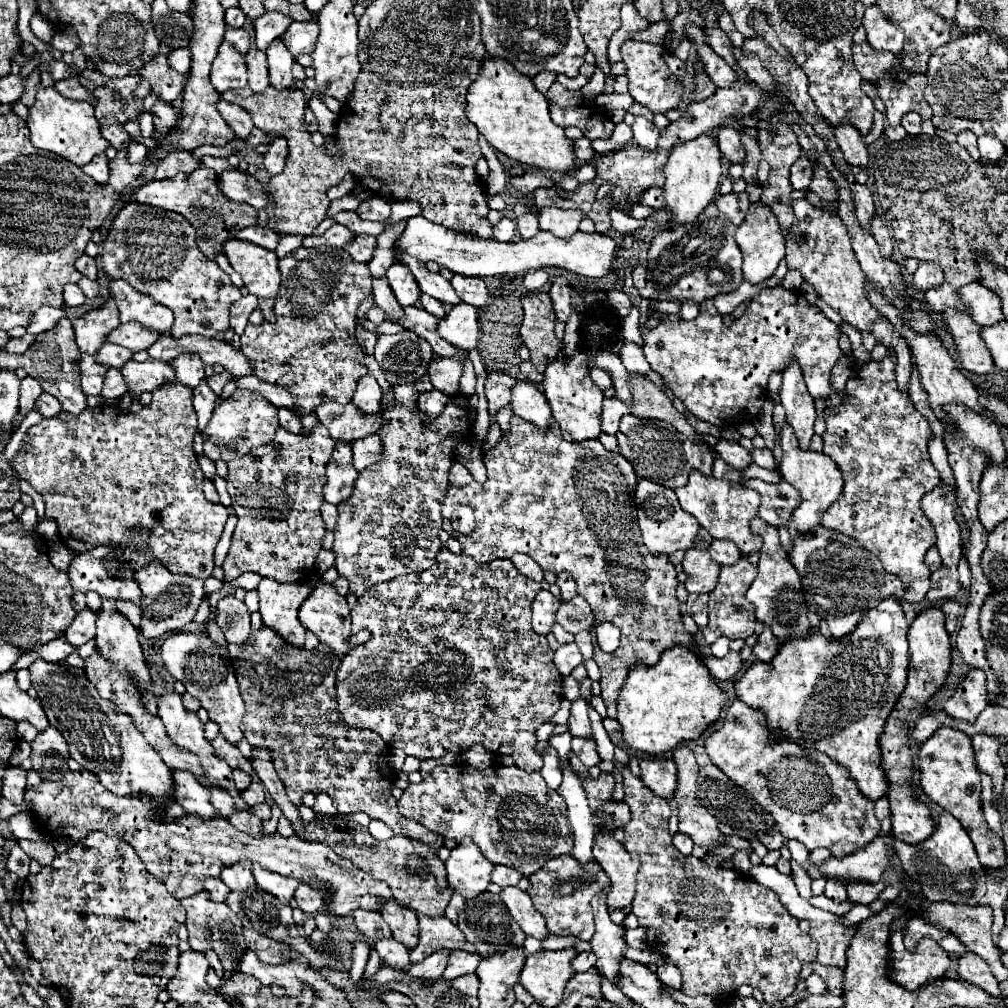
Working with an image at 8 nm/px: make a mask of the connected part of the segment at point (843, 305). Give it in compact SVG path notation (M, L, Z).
M806 197L792 201L792 209L796 215L796 223L792 225L788 237L786 237L786 265L790 271L800 271L802 279L810 283L816 293L834 309L838 311L852 327L858 331L870 331L878 343L886 347L896 349L898 365L896 365L896 381L902 391L908 389L908 379L910 379L910 353L906 343L902 343L902 337L890 321L870 305L866 299L866 289L864 289L864 275L858 267L858 261L854 259L852 245L848 243L850 237L846 233L846 225L838 215L830 215L824 209L818 209L806 201Z

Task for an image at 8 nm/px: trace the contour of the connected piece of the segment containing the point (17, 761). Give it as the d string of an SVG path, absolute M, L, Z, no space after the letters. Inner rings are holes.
M19 742L10 758L11 766L19 766L31 755L31 745L27 742Z

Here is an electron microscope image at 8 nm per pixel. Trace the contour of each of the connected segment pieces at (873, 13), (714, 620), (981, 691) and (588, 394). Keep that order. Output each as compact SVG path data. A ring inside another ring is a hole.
M876 5L866 7L862 25L866 27L866 41L876 51L890 51L894 55L902 55L902 45L904 45L902 27L898 27L894 19L884 17Z
M742 557L736 565L732 567L722 567L718 585L710 593L708 601L708 625L702 629L702 637L708 645L712 645L718 637L728 637L728 639L748 639L754 633L756 625L756 615L754 615L754 605L744 597L750 583L756 577L756 565L748 561L748 557Z
M970 669L956 693L946 701L944 711L954 719L974 723L980 711L988 705L986 675L978 669Z
M576 349L566 361L552 361L544 373L544 395L554 413L554 421L560 425L562 437L568 441L586 441L596 439L600 431L600 411L602 411L602 391L592 383L588 375L588 355L582 349Z

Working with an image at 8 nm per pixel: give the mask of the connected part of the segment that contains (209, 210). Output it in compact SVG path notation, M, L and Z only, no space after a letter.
M198 167L190 175L176 175L174 179L164 179L164 181L150 181L144 187L140 187L134 193L138 203L146 203L152 207L160 207L166 211L174 211L186 217L190 225L194 225L198 233L198 249L208 257L216 259L216 253L222 253L224 243L228 239L236 237L236 231L246 229L250 225L256 225L258 211L250 207L248 203L238 203L230 201L218 191L218 173L208 169L208 167Z

